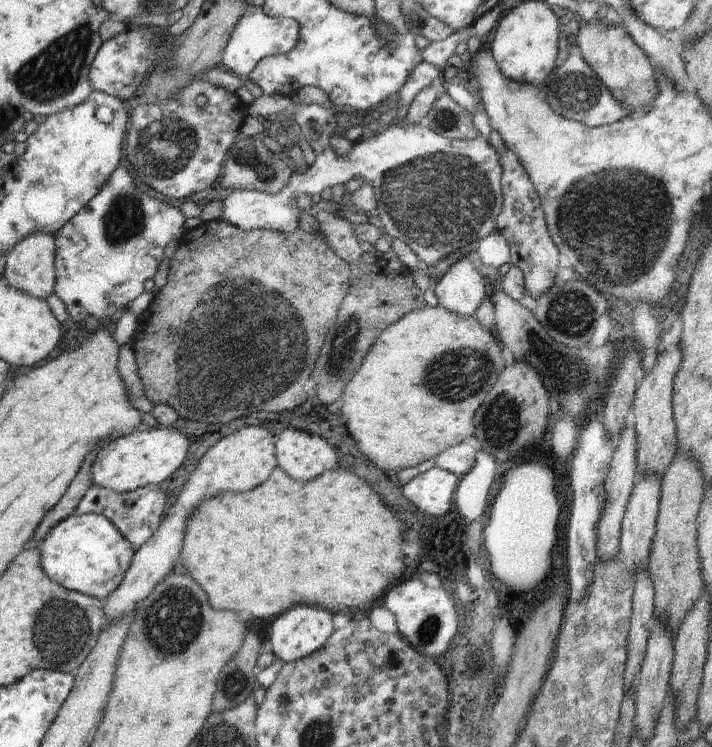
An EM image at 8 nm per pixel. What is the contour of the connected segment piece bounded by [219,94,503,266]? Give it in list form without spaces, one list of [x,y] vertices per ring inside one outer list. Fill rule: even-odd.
[[[263,94],[247,106],[247,115],[254,118],[266,117],[269,114],[278,114],[283,110],[293,114],[294,120],[301,127],[302,136],[311,147],[315,148],[315,162],[310,165],[309,171],[294,173],[286,188],[278,194],[271,195],[260,191],[234,189],[230,195],[221,200],[220,220],[236,225],[244,232],[266,229],[291,233],[298,229],[299,214],[302,212],[296,205],[296,198],[299,194],[321,192],[326,185],[346,184],[350,179],[358,177],[374,188],[377,202],[375,220],[384,236],[389,239],[402,240],[427,266],[433,266],[442,256],[454,252],[457,248],[462,250],[462,246],[475,244],[486,235],[496,232],[496,217],[500,214],[503,203],[502,169],[499,154],[481,134],[468,140],[450,140],[437,135],[425,125],[406,125],[400,122],[392,124],[383,133],[371,139],[356,140],[353,149],[345,157],[339,157],[330,147],[330,137],[335,130],[335,118],[331,110],[318,105],[295,105],[291,96]]]

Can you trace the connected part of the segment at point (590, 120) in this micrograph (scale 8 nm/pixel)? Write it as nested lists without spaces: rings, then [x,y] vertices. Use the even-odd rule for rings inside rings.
[[[577,47],[570,48],[570,54],[564,63],[546,76],[537,87],[543,92],[546,102],[553,111],[565,119],[585,124],[590,128],[611,125],[632,116],[632,113],[611,95],[601,78],[588,66]]]

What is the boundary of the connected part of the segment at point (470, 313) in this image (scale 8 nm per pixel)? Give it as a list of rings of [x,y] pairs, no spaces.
[[[466,256],[453,263],[433,289],[439,305],[461,317],[473,317],[484,298],[488,297],[491,284],[483,277],[474,263]]]

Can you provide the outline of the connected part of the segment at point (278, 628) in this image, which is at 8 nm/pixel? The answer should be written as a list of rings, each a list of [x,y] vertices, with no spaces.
[[[296,606],[279,614],[270,624],[270,644],[272,644],[273,653],[285,663],[289,663],[313,652],[320,650],[328,637],[335,631],[333,625],[334,613],[322,609],[321,607]]]

